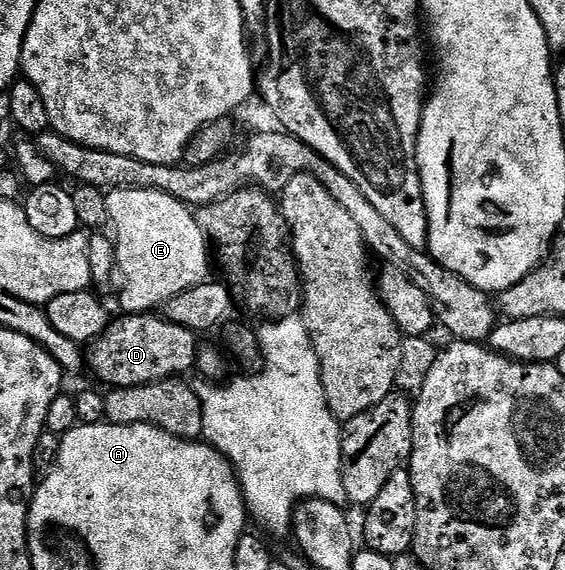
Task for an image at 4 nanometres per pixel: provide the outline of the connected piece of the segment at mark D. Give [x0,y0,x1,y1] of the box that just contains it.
[85,314,201,389]

